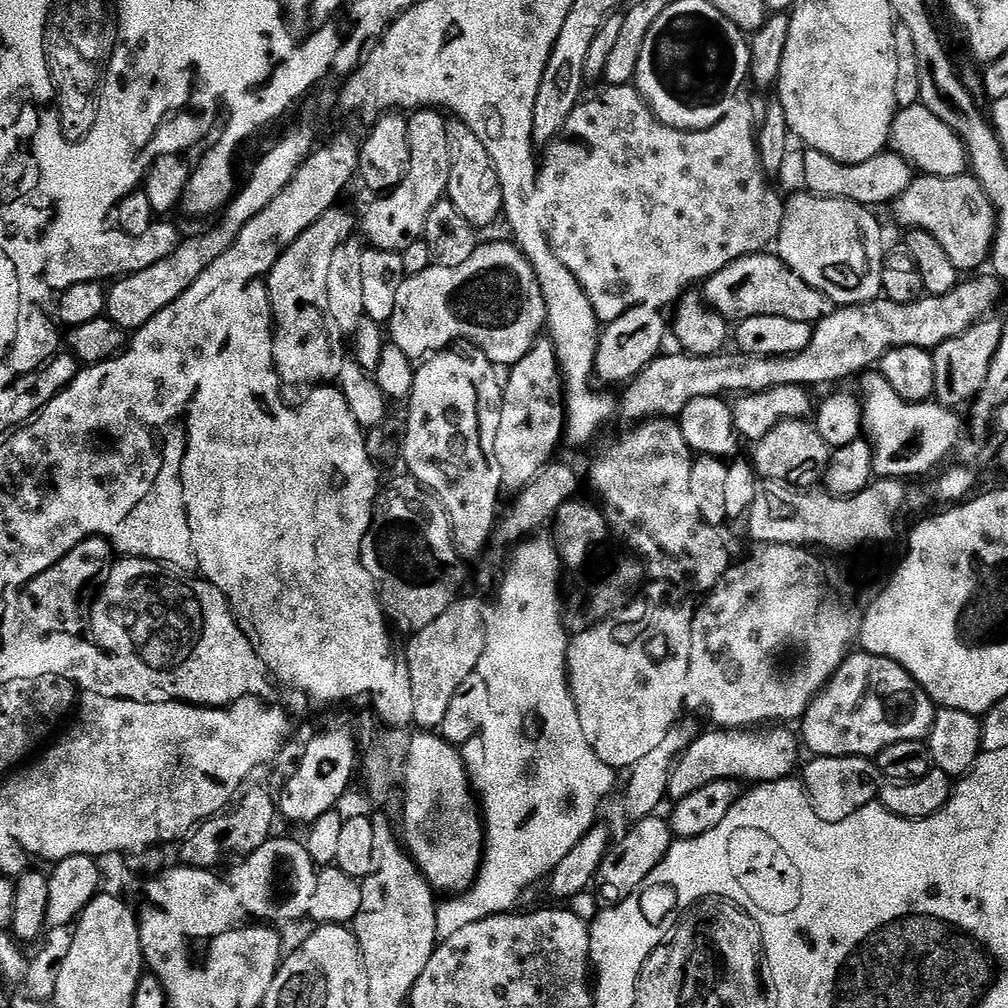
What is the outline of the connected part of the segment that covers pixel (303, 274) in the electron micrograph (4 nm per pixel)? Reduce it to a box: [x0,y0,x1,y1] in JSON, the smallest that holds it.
[266,206,358,386]

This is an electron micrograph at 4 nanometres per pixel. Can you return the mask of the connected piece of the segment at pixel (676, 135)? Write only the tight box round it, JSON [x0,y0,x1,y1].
[535,83,785,322]

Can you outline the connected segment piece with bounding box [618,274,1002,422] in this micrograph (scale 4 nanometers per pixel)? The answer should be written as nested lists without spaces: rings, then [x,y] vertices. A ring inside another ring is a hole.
[[[981,274],[973,275],[971,278],[961,279],[960,283],[956,285],[954,290],[950,290],[950,294],[942,294],[941,296],[929,296],[927,294],[920,297],[919,300],[910,302],[909,304],[899,304],[893,300],[887,298],[877,298],[866,302],[865,304],[845,304],[843,306],[836,306],[829,311],[827,316],[823,316],[820,320],[816,321],[812,329],[812,337],[810,342],[806,346],[806,350],[802,350],[798,354],[793,356],[746,356],[743,354],[735,354],[736,356],[724,356],[725,354],[717,354],[715,356],[691,356],[687,354],[677,354],[678,356],[667,356],[667,354],[661,354],[656,357],[655,360],[651,360],[649,364],[642,369],[642,371],[636,375],[635,380],[631,381],[623,389],[624,400],[619,401],[618,412],[622,417],[632,420],[631,422],[643,422],[653,418],[676,418],[679,417],[683,407],[686,406],[691,399],[694,398],[706,398],[707,396],[723,397],[726,393],[732,392],[731,394],[751,394],[754,392],[765,392],[771,388],[777,388],[778,386],[786,386],[787,384],[799,384],[801,386],[813,386],[812,384],[832,384],[828,386],[836,386],[839,380],[846,380],[850,376],[857,374],[863,374],[873,366],[879,365],[880,359],[887,354],[892,348],[926,348],[929,350],[935,350],[938,345],[942,342],[946,342],[950,338],[954,338],[958,334],[965,332],[970,326],[974,326],[982,319],[985,319],[989,315],[988,312],[996,303],[1000,300],[1000,291],[1002,291],[1002,285],[995,275],[987,274],[988,276],[980,276]]]

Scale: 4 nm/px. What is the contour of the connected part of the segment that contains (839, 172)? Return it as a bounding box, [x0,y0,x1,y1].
[802,149,914,207]

